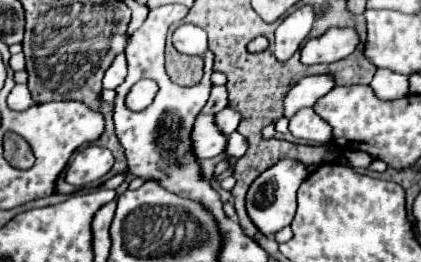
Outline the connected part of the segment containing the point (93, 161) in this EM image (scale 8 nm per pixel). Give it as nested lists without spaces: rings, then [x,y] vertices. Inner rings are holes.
[[[89,145],[86,149],[78,151],[72,163],[66,167],[66,183],[82,187],[104,177],[114,165],[112,153],[97,145]]]

